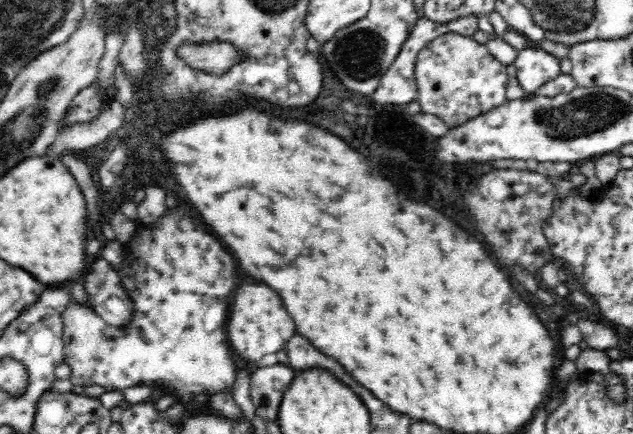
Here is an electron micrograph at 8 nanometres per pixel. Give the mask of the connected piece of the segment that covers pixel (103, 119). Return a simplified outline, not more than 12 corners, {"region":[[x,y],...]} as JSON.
{"region":[[113,98],[86,122],[61,129],[51,150],[85,150],[125,125]]}

